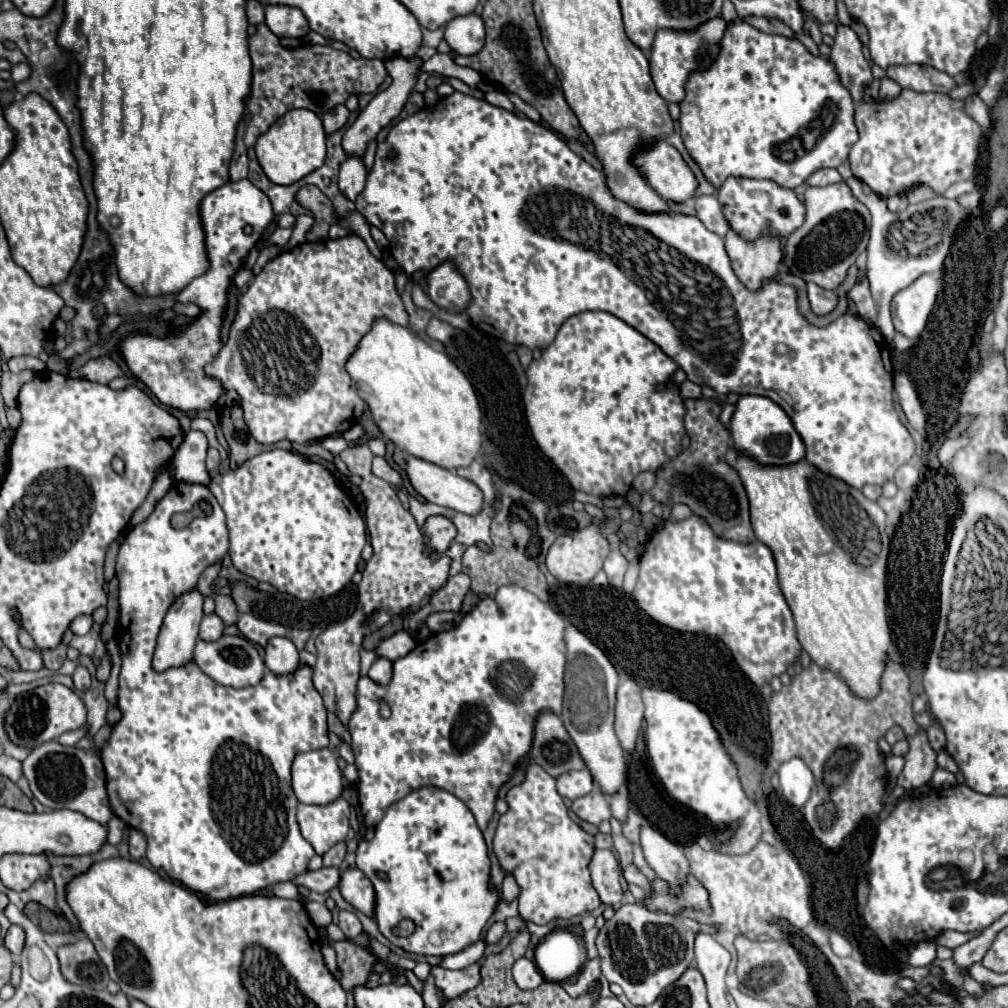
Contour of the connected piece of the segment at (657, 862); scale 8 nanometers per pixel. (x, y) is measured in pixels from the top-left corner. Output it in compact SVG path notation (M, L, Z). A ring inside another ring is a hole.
M643 824L641 826L641 848L645 860L655 870L655 874L669 882L671 890L679 890L679 884L689 874L689 864L677 844L667 840L657 828Z

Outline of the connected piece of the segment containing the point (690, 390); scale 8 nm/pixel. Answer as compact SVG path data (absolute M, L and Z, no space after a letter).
M685 380L681 386L679 386L679 392L681 392L681 396L687 400L687 398L701 398L701 388L697 386L697 384L693 384L693 382L689 382L689 380Z

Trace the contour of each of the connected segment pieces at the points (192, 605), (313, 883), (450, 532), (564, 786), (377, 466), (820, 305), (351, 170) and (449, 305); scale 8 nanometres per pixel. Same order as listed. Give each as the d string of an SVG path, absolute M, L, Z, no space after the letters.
M191 588L189 592L181 594L169 608L159 638L157 638L157 650L153 656L153 668L157 672L163 672L173 666L183 666L193 658L193 648L197 642L197 632L199 632L199 622L203 618L203 594L197 588Z
M319 868L319 870L305 870L303 874L291 880L295 886L305 886L315 892L329 892L339 884L339 868Z
M429 516L421 532L425 538L425 554L445 554L457 536L455 524L445 516Z
M573 770L573 772L565 772L557 778L557 792L563 798L575 800L579 796L585 796L593 790L593 776L589 770Z
M379 456L373 458L373 474L379 476L379 478L383 478L383 480L389 482L389 484L401 484L399 472L395 472L395 470L385 462L385 458L379 458Z
M807 284L807 294L809 294L809 304L811 304L811 310L817 314L817 316L825 316L829 314L829 310L835 308L837 304L837 296L835 292L827 292L823 288L819 288L817 284Z
M347 158L341 164L341 172L339 172L341 194L353 202L355 196L359 196L359 192L363 192L365 178L367 178L367 170L363 166L363 160L361 158Z
M451 262L441 264L429 274L429 298L449 312L463 312L469 302L469 288Z

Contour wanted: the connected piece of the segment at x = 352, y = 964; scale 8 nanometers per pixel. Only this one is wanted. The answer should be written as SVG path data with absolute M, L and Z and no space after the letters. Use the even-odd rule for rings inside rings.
M351 940L331 942L331 946L337 952L337 966L343 972L341 986L353 988L357 984L367 984L373 974L373 966L377 964L377 956Z

